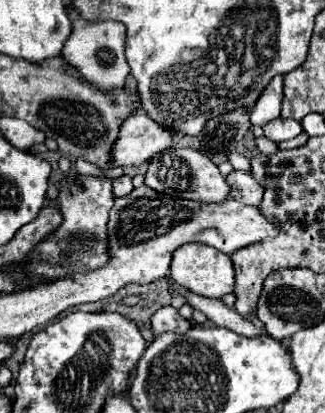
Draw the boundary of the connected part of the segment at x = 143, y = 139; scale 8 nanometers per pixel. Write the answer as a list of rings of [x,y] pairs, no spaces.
[[[139,112],[125,120],[123,130],[113,146],[115,166],[141,166],[155,154],[167,150],[173,144],[175,132],[155,124],[153,118]]]

